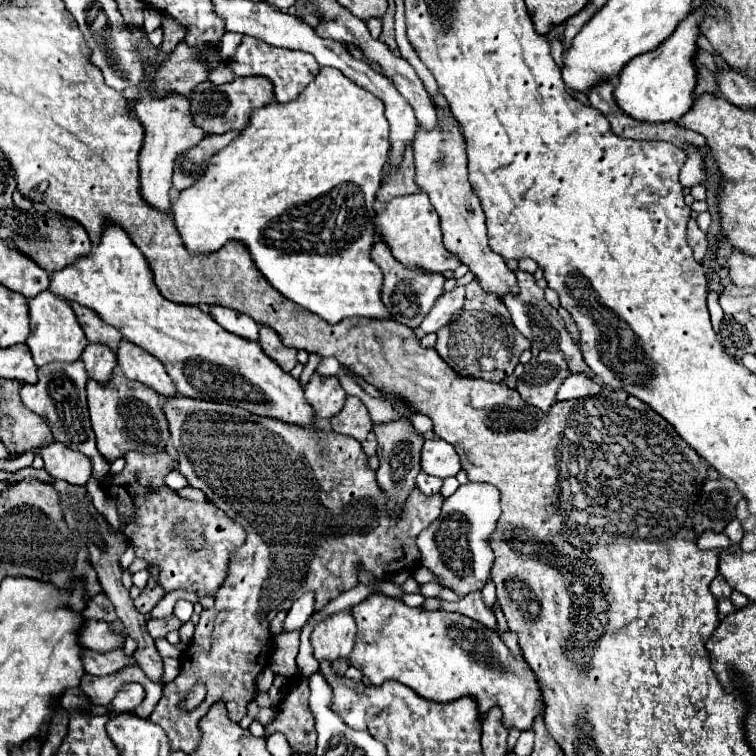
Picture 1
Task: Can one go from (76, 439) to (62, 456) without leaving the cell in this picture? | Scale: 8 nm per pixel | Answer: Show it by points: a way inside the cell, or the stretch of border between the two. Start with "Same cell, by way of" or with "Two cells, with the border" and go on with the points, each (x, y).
Two cells, with the border (55, 442), (63, 443), (66, 447), (88, 457), (92, 466), (91, 475)

